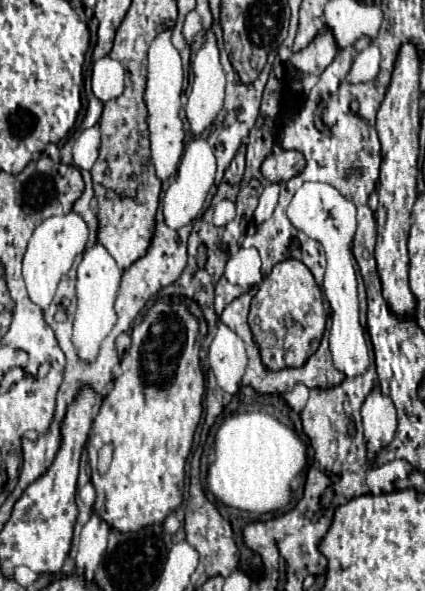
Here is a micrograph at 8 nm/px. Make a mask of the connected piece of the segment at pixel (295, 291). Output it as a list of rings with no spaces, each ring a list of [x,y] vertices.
[[[294,258],[278,262],[262,280],[258,294],[252,298],[248,316],[248,324],[252,328],[254,342],[260,348],[264,366],[270,370],[302,366],[320,344],[326,318],[326,302],[312,272]]]

